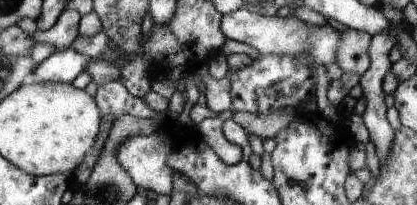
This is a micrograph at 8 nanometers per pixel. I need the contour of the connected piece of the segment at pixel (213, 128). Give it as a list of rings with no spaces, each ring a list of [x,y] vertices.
[[[219,114],[216,118],[203,119],[203,121],[196,125],[196,129],[199,131],[199,135],[203,137],[203,141],[226,164],[233,164],[235,161],[241,160],[241,154],[237,153],[236,148],[225,139],[222,130],[223,123],[225,123],[225,117]]]

